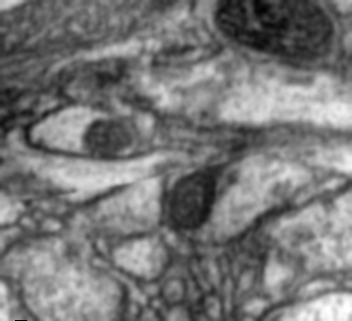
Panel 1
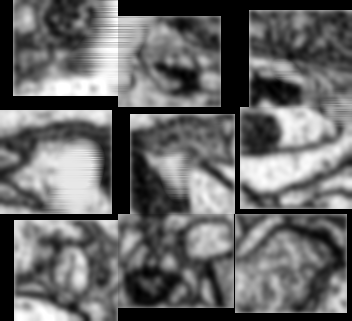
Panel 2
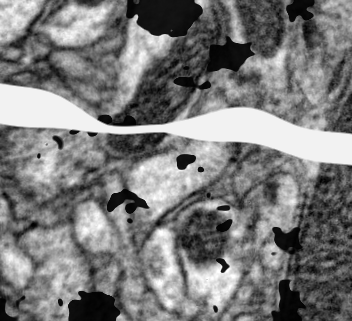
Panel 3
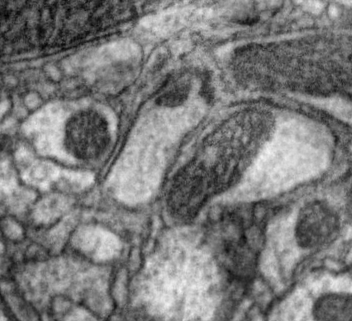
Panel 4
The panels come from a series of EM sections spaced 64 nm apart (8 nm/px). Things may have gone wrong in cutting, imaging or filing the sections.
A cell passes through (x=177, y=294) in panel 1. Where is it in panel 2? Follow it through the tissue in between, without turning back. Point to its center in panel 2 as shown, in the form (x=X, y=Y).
(x=170, y=265)

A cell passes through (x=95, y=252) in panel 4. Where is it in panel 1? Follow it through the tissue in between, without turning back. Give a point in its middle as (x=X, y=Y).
(x=143, y=258)

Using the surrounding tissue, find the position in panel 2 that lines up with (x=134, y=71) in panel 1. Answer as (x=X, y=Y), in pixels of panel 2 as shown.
(x=215, y=87)

